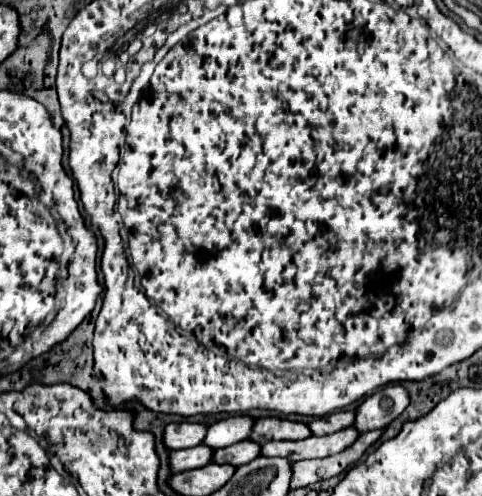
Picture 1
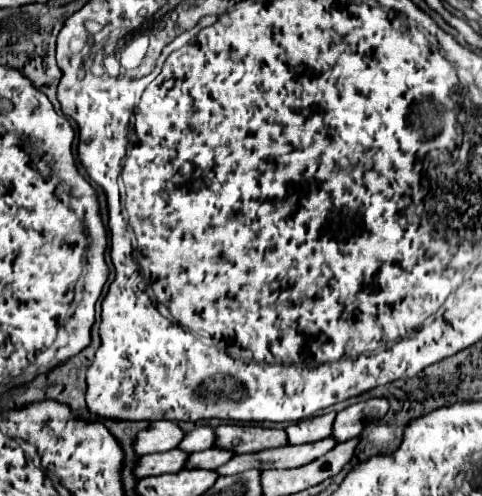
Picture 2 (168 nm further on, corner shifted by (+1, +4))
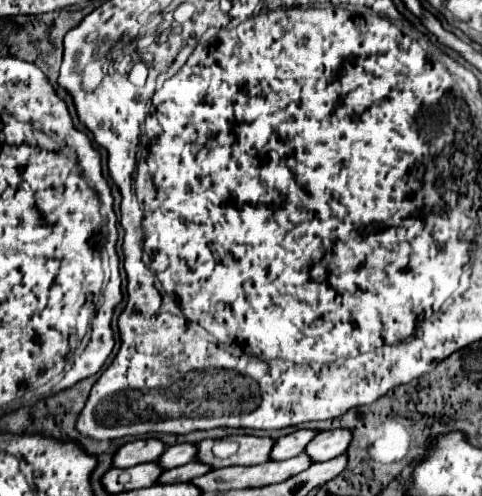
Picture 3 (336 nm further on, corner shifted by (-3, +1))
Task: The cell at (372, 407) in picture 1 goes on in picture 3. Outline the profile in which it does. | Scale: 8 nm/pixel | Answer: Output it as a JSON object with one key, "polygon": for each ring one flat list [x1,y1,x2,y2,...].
{"polygon":[[348,429,320,431,310,441,310,445,306,445,304,453,310,457,312,463,324,463,328,459,334,459,334,457,346,453,348,443,350,443,350,431]]}

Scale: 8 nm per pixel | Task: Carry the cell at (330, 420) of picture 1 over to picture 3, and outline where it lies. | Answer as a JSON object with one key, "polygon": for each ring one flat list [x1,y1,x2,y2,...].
{"polygon":[[300,429,292,435,286,435,286,437,280,437,274,441,274,447,270,451,270,459,272,461,284,461,284,459,290,459,290,457,296,457,298,453,304,451,304,447,310,443,310,439,316,435,318,431,306,431,306,429]]}

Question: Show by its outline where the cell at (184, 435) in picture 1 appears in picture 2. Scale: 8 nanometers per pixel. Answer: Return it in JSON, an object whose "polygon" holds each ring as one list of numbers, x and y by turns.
{"polygon":[[172,420,150,422,150,426,146,430,138,432,134,450,140,456,154,454,154,452,166,452,166,450,178,448,178,444,182,442,182,438,184,438,184,432]]}

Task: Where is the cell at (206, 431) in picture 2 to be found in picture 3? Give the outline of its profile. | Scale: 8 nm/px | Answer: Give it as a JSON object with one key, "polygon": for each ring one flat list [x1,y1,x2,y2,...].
{"polygon":[[178,443,178,445,172,445,172,447,164,449,164,453,158,457,156,463,162,469,174,469,174,467,186,465,190,461,194,461,194,445]]}

